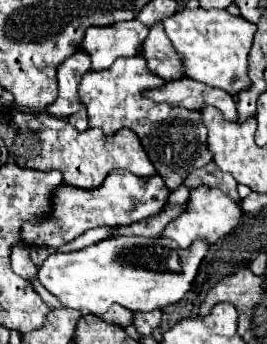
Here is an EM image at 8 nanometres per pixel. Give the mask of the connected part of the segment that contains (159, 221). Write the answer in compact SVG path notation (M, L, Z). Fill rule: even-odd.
M186 202L184 204L174 204L164 208L158 216L150 216L150 220L142 220L142 224L132 224L130 228L114 228L112 236L150 236L150 238L160 238L162 236L162 228L166 228L166 224L170 220L174 220L176 216L180 216L180 212L186 210Z

